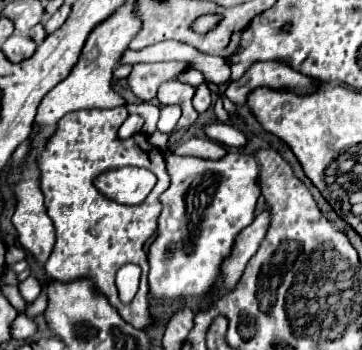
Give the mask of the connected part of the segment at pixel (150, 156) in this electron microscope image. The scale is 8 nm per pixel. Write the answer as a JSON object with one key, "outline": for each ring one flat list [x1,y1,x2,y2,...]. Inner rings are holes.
{"outline":[[126,107,116,109,90,109,64,115,56,131,50,135,46,149,40,153,36,167,40,171,40,189,44,193,46,213,56,227,56,245,46,263,50,277,70,281,76,277,92,277,96,287,108,297,108,301,122,313,122,317,136,329,150,327,150,287,148,287,148,259,144,243,154,235,158,217,162,211,160,195,168,189,170,177,166,173,164,153,150,145,144,133,134,133,130,139,120,141,116,137,118,127,128,117],[124,165,144,167,158,177,158,183,150,191,150,197,140,205,120,205,104,199,92,185,94,177,106,169,118,169],[124,263,136,263,142,269,140,289,132,303,124,305,118,299,114,285,116,271]]}

